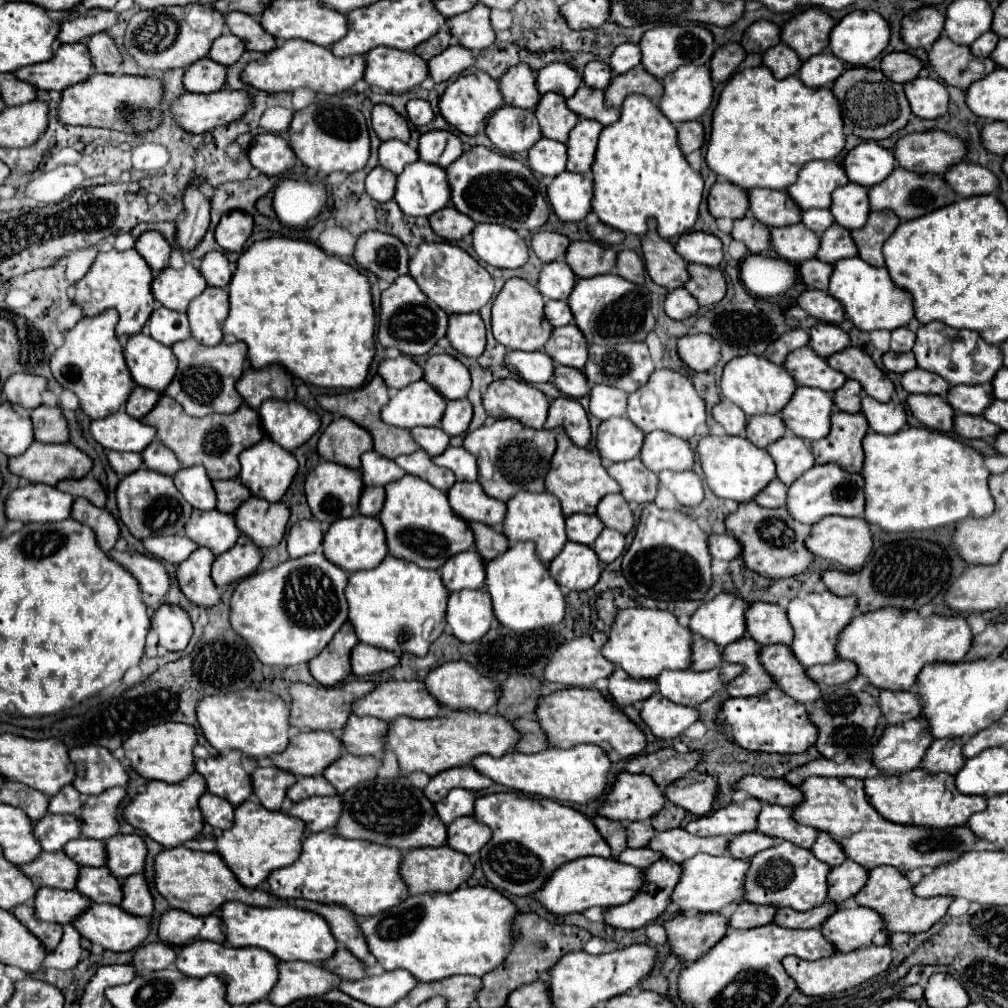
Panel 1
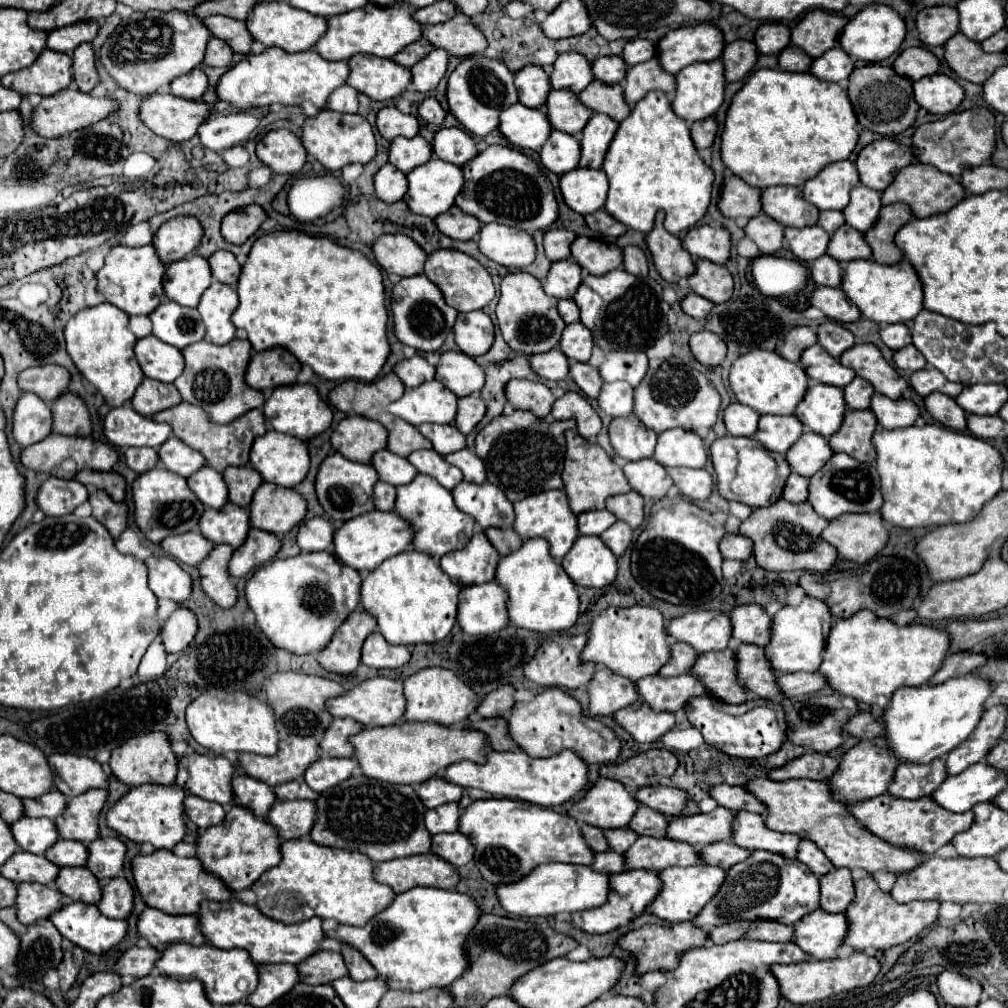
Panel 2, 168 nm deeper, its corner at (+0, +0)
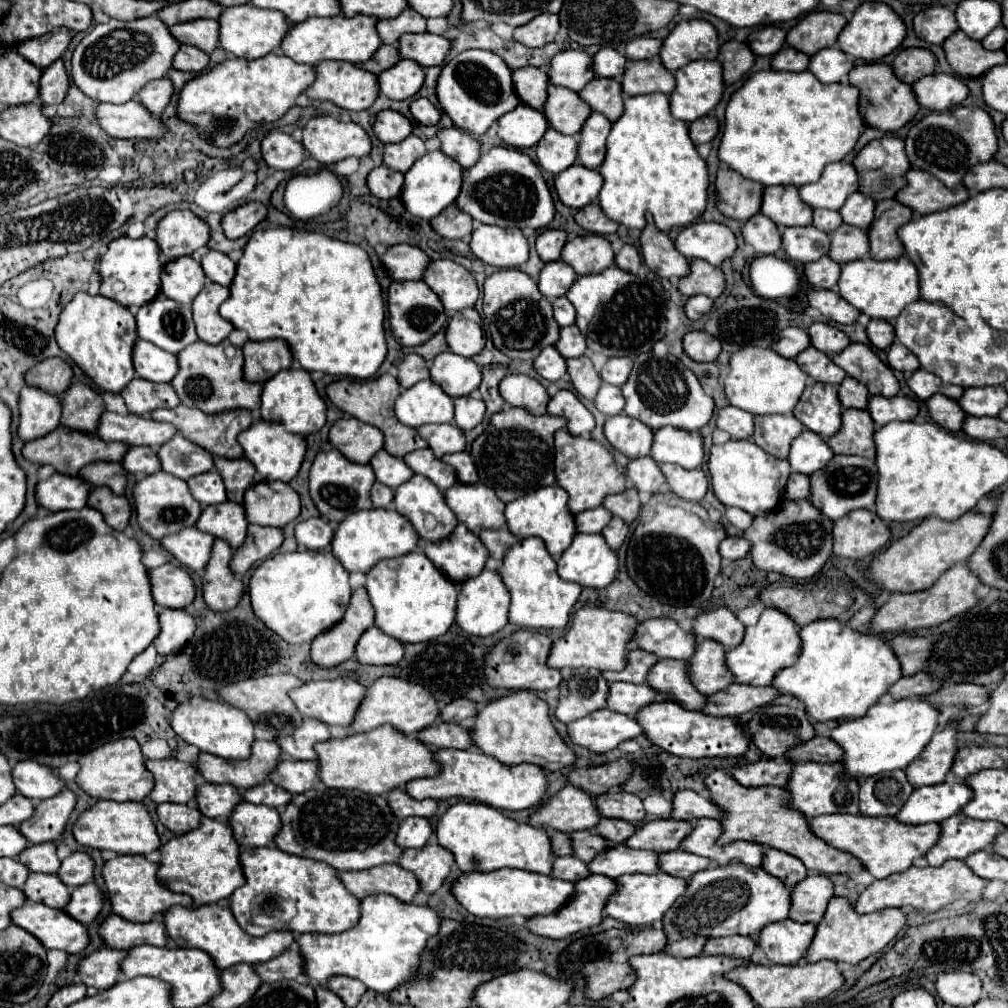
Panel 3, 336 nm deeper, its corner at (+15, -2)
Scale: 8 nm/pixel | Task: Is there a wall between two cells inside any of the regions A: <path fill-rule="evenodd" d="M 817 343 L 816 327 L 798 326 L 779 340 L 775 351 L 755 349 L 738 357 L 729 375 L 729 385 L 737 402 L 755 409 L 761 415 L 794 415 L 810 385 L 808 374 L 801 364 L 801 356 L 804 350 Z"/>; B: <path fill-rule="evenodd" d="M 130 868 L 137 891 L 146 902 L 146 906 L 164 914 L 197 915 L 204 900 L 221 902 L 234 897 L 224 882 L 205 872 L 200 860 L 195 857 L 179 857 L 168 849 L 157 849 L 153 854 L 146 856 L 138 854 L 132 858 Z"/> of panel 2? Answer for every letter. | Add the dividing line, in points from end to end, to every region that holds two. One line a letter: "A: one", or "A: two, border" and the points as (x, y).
A: two, border (775, 351), (791, 361), (800, 363)
B: one

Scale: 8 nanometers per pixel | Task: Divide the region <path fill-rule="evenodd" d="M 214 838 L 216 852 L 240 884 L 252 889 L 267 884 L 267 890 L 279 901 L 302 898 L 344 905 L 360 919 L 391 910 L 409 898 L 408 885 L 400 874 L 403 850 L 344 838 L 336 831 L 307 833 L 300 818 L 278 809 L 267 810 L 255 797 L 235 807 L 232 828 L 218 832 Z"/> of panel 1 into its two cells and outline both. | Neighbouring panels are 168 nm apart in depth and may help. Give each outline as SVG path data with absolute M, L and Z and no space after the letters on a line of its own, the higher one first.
M252 797L235 807L232 828L218 832L214 838L217 843L216 852L220 853L228 868L234 872L238 882L246 888L255 889L257 886L266 885L268 876L274 870L296 862L306 835L305 822L300 821L300 818L278 809L267 810Z
M336 831L307 833L296 862L271 872L267 890L279 901L302 898L344 905L359 919L370 917L409 898L408 885L400 874L404 855L398 847L344 838Z

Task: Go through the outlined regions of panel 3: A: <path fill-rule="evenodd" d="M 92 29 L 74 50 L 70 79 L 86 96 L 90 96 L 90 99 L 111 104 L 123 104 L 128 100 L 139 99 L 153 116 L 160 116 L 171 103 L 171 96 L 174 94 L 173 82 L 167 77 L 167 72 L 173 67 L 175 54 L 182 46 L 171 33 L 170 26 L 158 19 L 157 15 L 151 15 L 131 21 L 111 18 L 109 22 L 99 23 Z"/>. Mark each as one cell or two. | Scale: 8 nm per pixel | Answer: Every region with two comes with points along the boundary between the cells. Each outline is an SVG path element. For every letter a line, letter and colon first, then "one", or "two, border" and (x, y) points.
A: two, border (166, 77), (163, 76), (149, 81), (136, 94), (136, 98)

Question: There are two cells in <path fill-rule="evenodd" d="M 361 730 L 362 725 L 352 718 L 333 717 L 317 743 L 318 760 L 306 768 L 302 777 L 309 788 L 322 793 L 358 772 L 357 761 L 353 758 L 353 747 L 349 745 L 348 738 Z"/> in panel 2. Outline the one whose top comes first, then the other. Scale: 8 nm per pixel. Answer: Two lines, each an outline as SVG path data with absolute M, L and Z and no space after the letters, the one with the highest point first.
M333 717L324 735L321 735L321 740L317 743L319 757L353 757L353 747L349 745L348 738L360 733L361 730L363 730L362 725L353 721L352 718Z
M318 757L306 768L302 779L315 792L322 793L341 784L353 773L358 772L355 758Z

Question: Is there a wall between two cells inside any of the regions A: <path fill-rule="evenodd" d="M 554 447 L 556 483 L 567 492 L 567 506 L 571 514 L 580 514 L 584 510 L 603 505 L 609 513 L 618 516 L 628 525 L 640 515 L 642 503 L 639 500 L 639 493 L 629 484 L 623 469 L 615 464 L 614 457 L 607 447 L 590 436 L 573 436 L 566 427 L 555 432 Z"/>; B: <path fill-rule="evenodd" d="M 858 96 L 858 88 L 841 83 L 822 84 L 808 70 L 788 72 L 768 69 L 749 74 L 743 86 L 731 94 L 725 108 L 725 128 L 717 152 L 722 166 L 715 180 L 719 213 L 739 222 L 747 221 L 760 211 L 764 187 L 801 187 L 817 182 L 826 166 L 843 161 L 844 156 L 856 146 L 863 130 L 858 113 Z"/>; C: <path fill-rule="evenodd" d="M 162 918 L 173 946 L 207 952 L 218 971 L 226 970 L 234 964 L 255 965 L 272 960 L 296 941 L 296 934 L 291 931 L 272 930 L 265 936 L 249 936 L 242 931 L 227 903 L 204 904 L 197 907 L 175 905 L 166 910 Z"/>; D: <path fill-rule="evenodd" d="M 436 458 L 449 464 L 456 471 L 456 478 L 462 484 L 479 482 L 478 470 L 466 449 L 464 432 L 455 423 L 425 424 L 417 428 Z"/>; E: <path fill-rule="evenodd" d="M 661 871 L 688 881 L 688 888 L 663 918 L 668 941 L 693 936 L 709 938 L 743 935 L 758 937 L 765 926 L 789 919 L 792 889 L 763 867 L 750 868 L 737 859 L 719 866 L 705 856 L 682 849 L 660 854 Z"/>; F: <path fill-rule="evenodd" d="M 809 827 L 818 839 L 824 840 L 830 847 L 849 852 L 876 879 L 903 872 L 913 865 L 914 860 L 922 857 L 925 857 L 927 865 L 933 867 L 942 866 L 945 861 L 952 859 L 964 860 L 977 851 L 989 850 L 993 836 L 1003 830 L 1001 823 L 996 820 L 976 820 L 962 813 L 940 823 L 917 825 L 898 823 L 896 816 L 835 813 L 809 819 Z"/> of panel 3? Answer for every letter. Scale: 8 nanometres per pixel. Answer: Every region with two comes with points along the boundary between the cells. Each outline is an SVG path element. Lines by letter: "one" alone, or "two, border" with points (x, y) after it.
A: two, border (628, 483), (623, 491), (608, 494), (602, 500), (602, 504)
B: two, border (722, 166), (725, 165), (733, 169), (746, 179), (757, 181), (763, 187)
C: one
D: two, border (466, 449), (447, 451), (440, 458)
E: two, border (715, 864), (700, 869), (688, 881)
F: two, border (940, 823), (941, 833), (924, 856)

